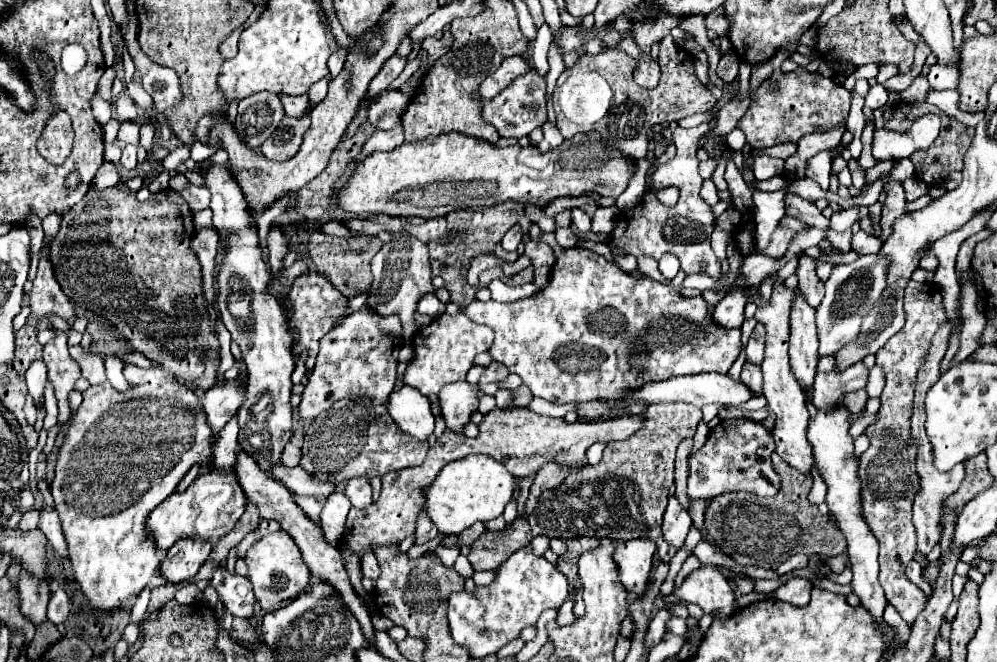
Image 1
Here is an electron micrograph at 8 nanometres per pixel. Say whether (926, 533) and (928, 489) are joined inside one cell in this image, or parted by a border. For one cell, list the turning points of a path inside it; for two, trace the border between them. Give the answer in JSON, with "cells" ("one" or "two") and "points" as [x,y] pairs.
{"cells":"one","points":[[933,512]]}

